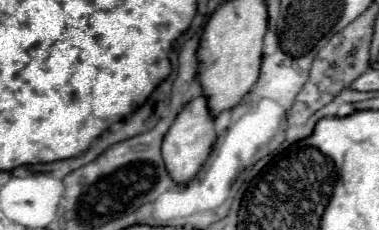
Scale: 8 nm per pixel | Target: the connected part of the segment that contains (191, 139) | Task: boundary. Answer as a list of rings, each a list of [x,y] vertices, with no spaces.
[[[201,94],[197,98],[193,98],[175,118],[175,122],[171,124],[169,132],[163,138],[163,160],[167,166],[167,172],[171,174],[173,180],[177,182],[189,182],[199,168],[203,166],[203,162],[207,160],[211,146],[215,144],[217,132],[215,132],[215,118],[209,112],[209,104],[207,98]]]

